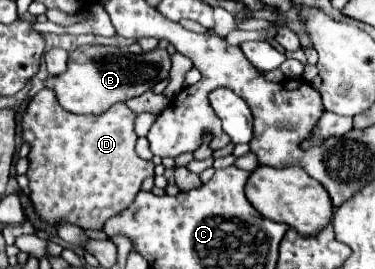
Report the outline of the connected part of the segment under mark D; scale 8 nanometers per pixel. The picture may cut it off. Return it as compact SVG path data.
M41 90L37 96L29 100L27 112L23 116L23 140L31 144L29 154L29 200L37 216L51 228L59 222L75 224L83 230L103 228L107 218L115 216L119 210L125 210L135 194L141 190L141 182L153 174L153 162L145 162L135 154L138 139L134 130L135 114L125 104L115 104L107 112L99 116L81 116L61 110L59 102L55 102L53 90Z

